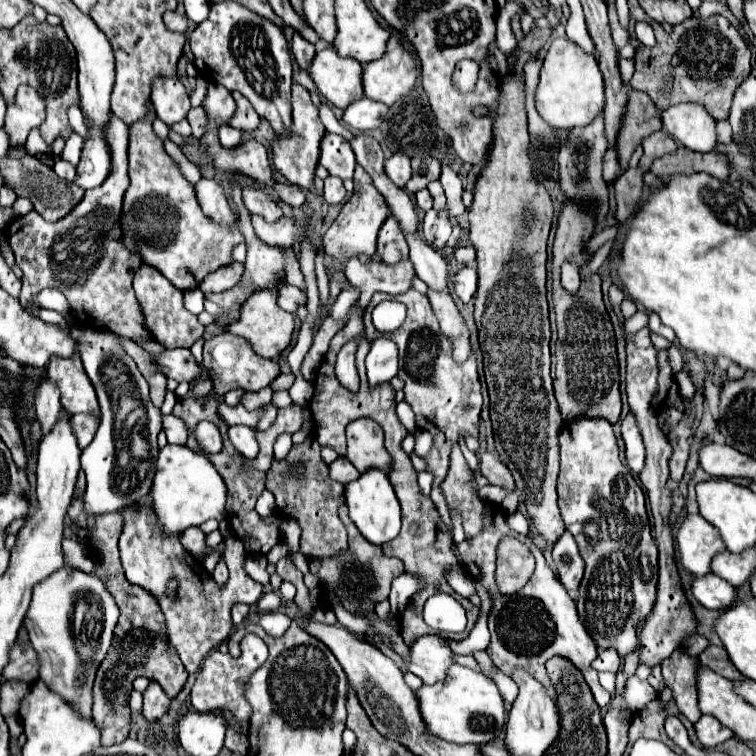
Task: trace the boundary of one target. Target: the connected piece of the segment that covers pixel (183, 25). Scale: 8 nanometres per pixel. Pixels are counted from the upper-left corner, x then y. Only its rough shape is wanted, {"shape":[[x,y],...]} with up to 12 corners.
{"shape":[[175,11],[163,15],[163,23],[171,31],[187,29],[187,17]]}

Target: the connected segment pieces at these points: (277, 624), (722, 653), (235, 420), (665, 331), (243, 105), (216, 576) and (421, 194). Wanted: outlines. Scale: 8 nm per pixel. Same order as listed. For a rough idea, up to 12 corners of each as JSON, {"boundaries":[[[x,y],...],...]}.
{"boundaries":[[[263,613],[259,623],[269,635],[279,637],[289,629],[285,613]],[[709,645],[701,663],[725,679],[745,681],[723,647]],[[219,405],[219,415],[229,426],[255,427],[261,409],[247,411],[243,405]],[[655,313],[649,315],[649,329],[657,335],[675,339],[669,327]],[[233,93],[237,111],[227,125],[255,131],[261,117],[241,93]],[[219,559],[213,575],[219,587],[227,583],[229,571],[223,559]],[[427,189],[415,193],[419,209],[429,211],[433,197]]]}

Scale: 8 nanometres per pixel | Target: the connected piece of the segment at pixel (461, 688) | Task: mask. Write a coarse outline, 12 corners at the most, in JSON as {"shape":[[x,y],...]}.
{"shape":[[453,665],[417,691],[427,729],[489,743],[505,703],[483,673]]}

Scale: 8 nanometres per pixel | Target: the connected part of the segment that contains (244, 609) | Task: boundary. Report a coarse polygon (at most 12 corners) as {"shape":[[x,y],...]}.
{"shape":[[237,603],[231,609],[233,625],[241,625],[249,615],[249,605]]}

